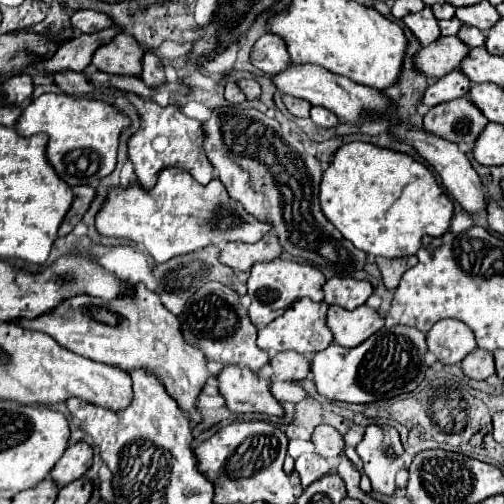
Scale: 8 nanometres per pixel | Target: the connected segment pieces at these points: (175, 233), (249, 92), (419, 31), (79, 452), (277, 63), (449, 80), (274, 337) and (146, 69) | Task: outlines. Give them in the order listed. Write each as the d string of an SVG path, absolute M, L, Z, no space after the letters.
M167 167L159 173L159 181L153 189L143 189L137 181L129 187L111 187L95 215L95 229L103 237L141 243L155 263L165 263L175 255L191 253L205 245L225 245L229 241L255 243L271 229L271 225L249 215L239 201L227 195L227 189L219 179L201 185L187 171Z
M241 79L241 89L247 95L247 99L255 99L261 93L261 85L255 79Z
M425 7L419 13L411 13L405 19L405 25L415 33L415 37L421 41L421 45L429 45L435 39L439 39L441 29L439 29L439 21L433 15L433 11L429 7Z
M87 441L69 445L63 453L63 457L57 461L57 465L51 469L49 477L59 485L67 485L75 479L79 479L81 475L85 475L85 471L91 467L93 461L93 447Z
M265 33L257 39L251 51L251 63L267 75L277 75L291 65L285 41L279 35Z
M455 69L449 75L441 77L437 83L429 85L425 95L423 95L423 103L425 105L439 105L457 97L465 97L471 89L471 79L467 79L467 75L463 75L463 71Z
M299 299L295 301L279 319L271 321L267 327L259 331L257 345L263 351L279 353L279 351L297 351L297 353L317 353L331 345L333 335L325 325L329 305L325 301L311 301L311 299Z
M145 51L145 55L143 55L143 73L141 73L141 77L149 87L157 87L157 85L165 83L163 63L153 51Z

